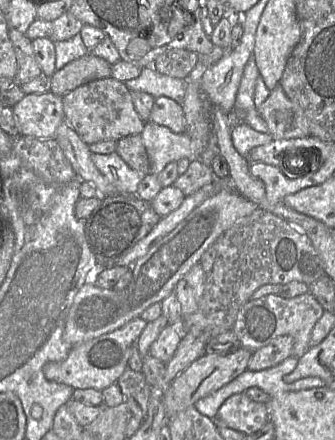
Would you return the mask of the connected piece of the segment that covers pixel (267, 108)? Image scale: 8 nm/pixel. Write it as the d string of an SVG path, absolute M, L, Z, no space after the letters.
M279 84L258 108L273 140L310 136L303 110L293 103Z

